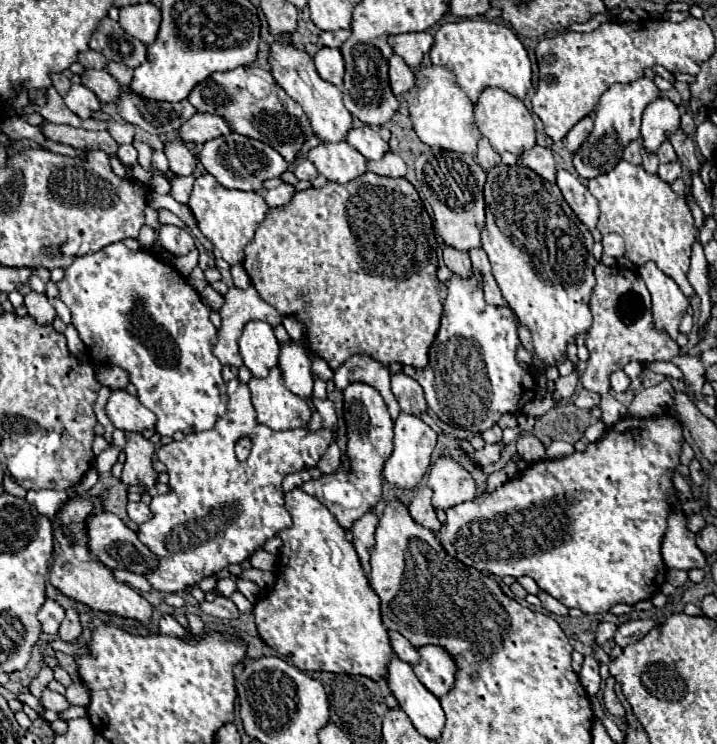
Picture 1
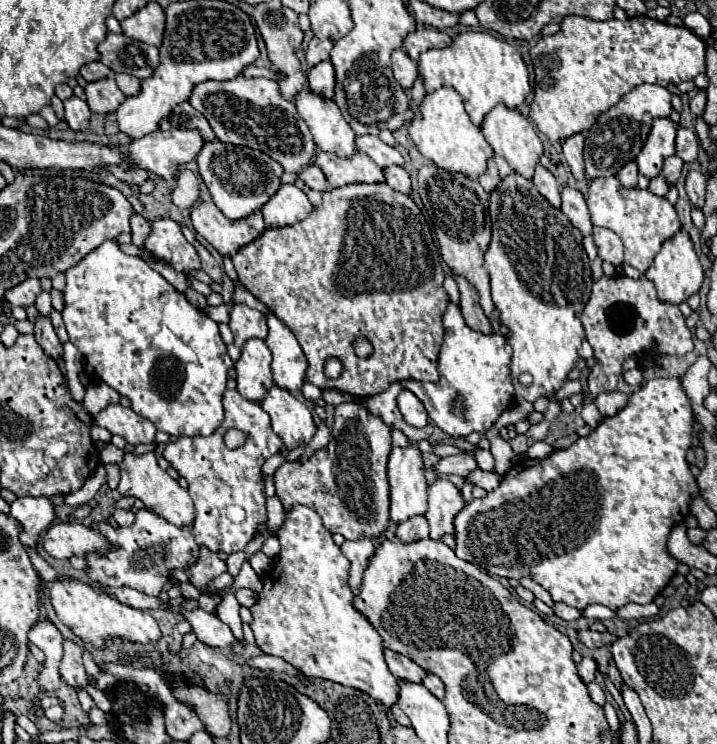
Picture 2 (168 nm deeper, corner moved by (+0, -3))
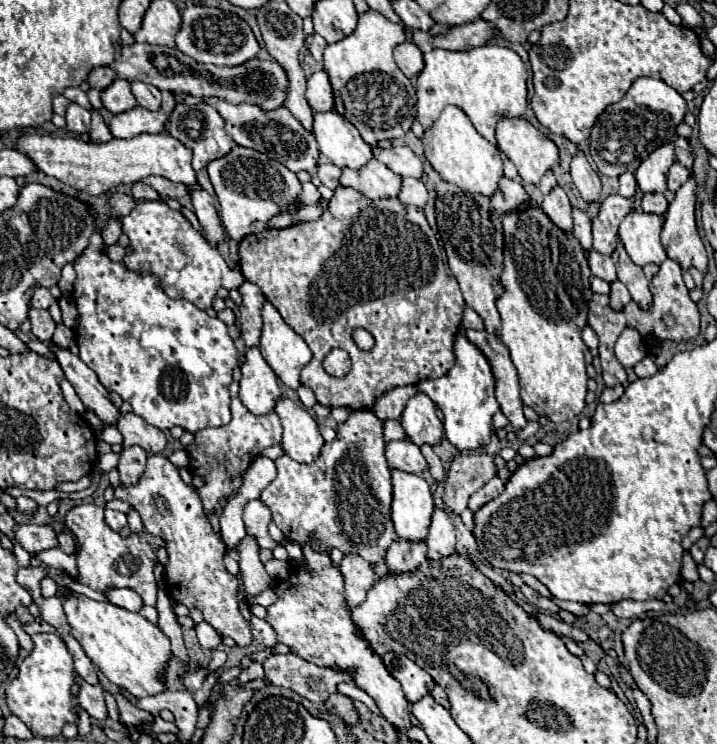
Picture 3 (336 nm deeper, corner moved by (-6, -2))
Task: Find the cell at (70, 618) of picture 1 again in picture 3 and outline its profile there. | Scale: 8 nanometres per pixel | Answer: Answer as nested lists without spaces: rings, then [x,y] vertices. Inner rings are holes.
[[[77,677],[77,683],[81,685],[81,691],[79,691],[79,695],[77,695],[79,705],[81,705],[93,719],[105,721],[105,719],[107,719],[107,707],[105,707],[103,687],[87,685],[81,677]]]

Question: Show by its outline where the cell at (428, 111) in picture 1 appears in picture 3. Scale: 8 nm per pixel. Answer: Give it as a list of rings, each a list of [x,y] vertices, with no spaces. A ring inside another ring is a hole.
[[[445,107],[439,121],[429,131],[425,131],[421,141],[425,145],[427,161],[443,181],[457,185],[465,193],[479,193],[489,199],[495,195],[499,179],[503,177],[501,151],[475,131],[473,123],[469,123],[469,117],[459,107]]]

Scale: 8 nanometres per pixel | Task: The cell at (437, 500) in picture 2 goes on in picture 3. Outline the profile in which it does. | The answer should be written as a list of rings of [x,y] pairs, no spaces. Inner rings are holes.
[[[435,511],[427,539],[427,559],[439,561],[455,553],[455,525],[449,511]]]

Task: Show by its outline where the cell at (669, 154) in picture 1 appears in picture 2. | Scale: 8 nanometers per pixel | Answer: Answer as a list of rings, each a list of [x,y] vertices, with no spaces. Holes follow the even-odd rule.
[[[675,154],[675,156],[669,156],[665,160],[665,166],[663,166],[663,176],[667,176],[669,184],[675,184],[679,178],[681,178],[681,172],[683,172],[683,160]]]

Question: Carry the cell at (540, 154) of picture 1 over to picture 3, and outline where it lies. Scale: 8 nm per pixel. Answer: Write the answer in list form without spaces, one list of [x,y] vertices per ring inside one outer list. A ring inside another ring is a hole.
[[[555,187],[549,195],[545,195],[541,203],[543,213],[565,233],[573,231],[573,217],[571,217],[571,203],[567,199],[567,193],[561,187]]]

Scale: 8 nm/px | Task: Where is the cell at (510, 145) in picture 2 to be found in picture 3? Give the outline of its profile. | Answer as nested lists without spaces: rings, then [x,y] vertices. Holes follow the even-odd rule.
[[[523,117],[501,119],[501,123],[497,123],[497,145],[515,163],[515,167],[525,183],[539,185],[541,177],[549,169],[555,169],[559,165],[557,145],[545,133],[541,133],[537,127],[533,127],[529,121],[525,121]]]

